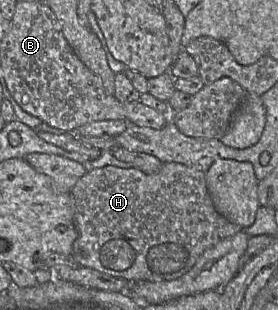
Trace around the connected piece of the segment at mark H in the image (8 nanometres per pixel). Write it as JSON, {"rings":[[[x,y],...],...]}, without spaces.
{"rings":[[[176,162],[163,163],[159,172],[151,175],[134,167],[112,165],[87,171],[70,192],[78,233],[73,243],[72,257],[83,267],[123,278],[128,282],[171,281],[185,275],[207,249],[243,229],[215,209],[207,190],[205,174]]]}

